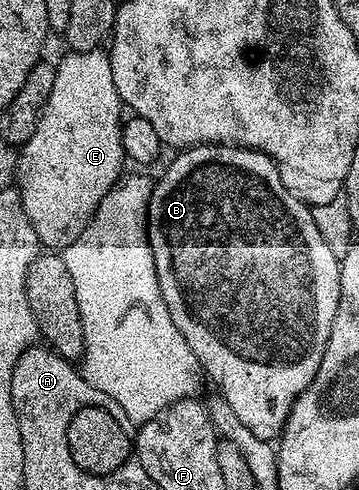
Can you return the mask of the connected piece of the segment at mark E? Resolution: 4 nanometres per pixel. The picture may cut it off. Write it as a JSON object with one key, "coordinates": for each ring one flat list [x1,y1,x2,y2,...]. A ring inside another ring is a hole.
{"coordinates":[[101,48,80,51,67,52,67,57,56,65,56,83,52,83,52,91,48,95,46,105,42,108,42,113,38,116,38,126,36,131,32,131,32,135,27,139,26,144,21,146,20,152,17,154,16,168,16,188,20,199,24,203,24,211,28,215,28,221,32,223,32,227,36,231,39,242,47,250,61,251,67,245,73,243,79,235,84,231,84,227,90,222,94,212,98,210,98,205,104,199,104,195,108,195,108,191,123,176,124,162,126,161,126,152,122,146,122,123,124,120,124,106,120,95,116,91,116,83,112,83,112,63,110,62,109,52,103,51]]}

